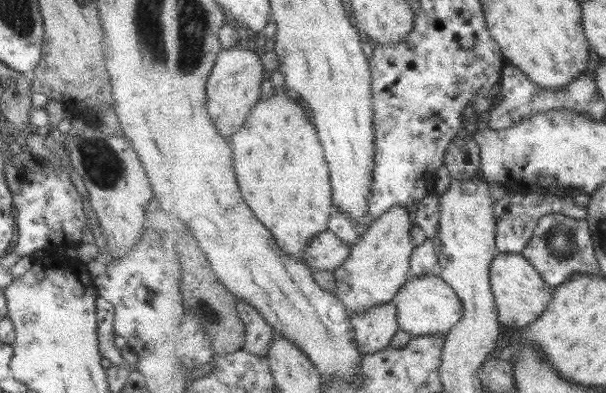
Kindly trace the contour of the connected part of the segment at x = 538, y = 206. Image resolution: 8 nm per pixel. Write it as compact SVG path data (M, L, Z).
M533 193L498 194L494 204L497 219L496 247L500 252L522 253L528 242L533 238L537 224L544 214L559 212L570 217L586 219L588 210L577 206L572 198L561 198L555 195L535 195Z

